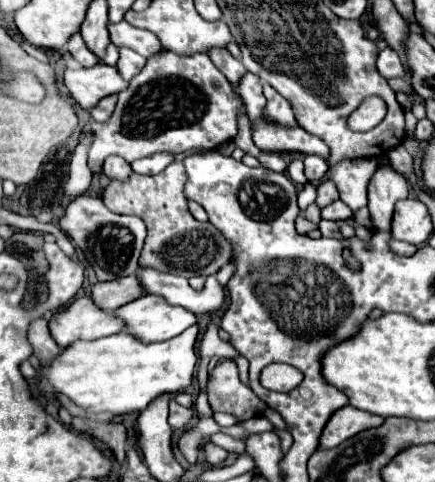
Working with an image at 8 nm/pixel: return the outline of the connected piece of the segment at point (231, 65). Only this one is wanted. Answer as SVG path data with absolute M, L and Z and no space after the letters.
M215 47L215 51L207 51L207 53L209 53L211 61L215 63L215 67L237 87L239 79L241 79L243 73L247 71L247 69L243 67L243 63L237 61L225 47Z

